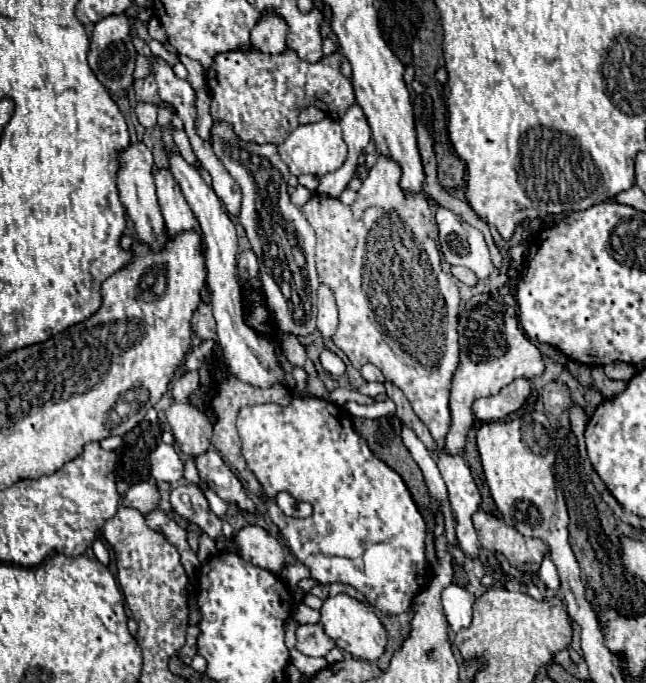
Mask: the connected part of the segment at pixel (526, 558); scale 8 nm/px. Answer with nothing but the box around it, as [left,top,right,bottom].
[472,511,548,573]

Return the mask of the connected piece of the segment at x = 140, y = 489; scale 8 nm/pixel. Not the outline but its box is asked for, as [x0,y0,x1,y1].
[122,483,158,515]

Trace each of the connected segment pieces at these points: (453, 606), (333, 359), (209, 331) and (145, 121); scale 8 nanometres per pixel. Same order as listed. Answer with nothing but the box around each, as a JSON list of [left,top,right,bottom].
[[442,585,476,631],[320,349,346,377],[192,301,216,341],[134,103,158,127]]

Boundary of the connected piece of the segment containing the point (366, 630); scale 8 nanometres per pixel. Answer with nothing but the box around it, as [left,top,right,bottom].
[320,593,386,661]

